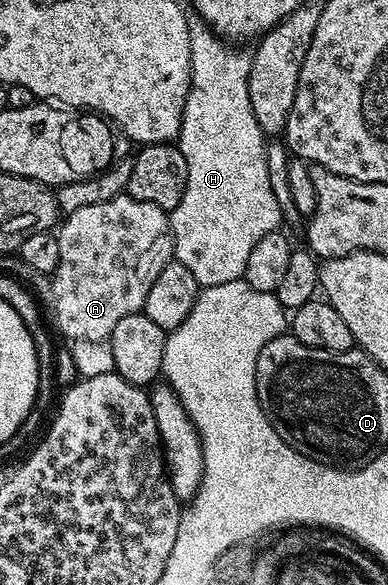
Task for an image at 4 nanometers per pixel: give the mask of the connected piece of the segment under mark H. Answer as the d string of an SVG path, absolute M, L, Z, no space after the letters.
M204 20L189 21L191 36L191 86L181 119L179 147L187 162L189 177L181 201L169 212L169 229L173 232L173 254L180 264L195 274L198 285L210 288L244 277L247 257L263 234L282 227L283 221L267 166L267 137L251 110L247 90L252 55L232 48Z

